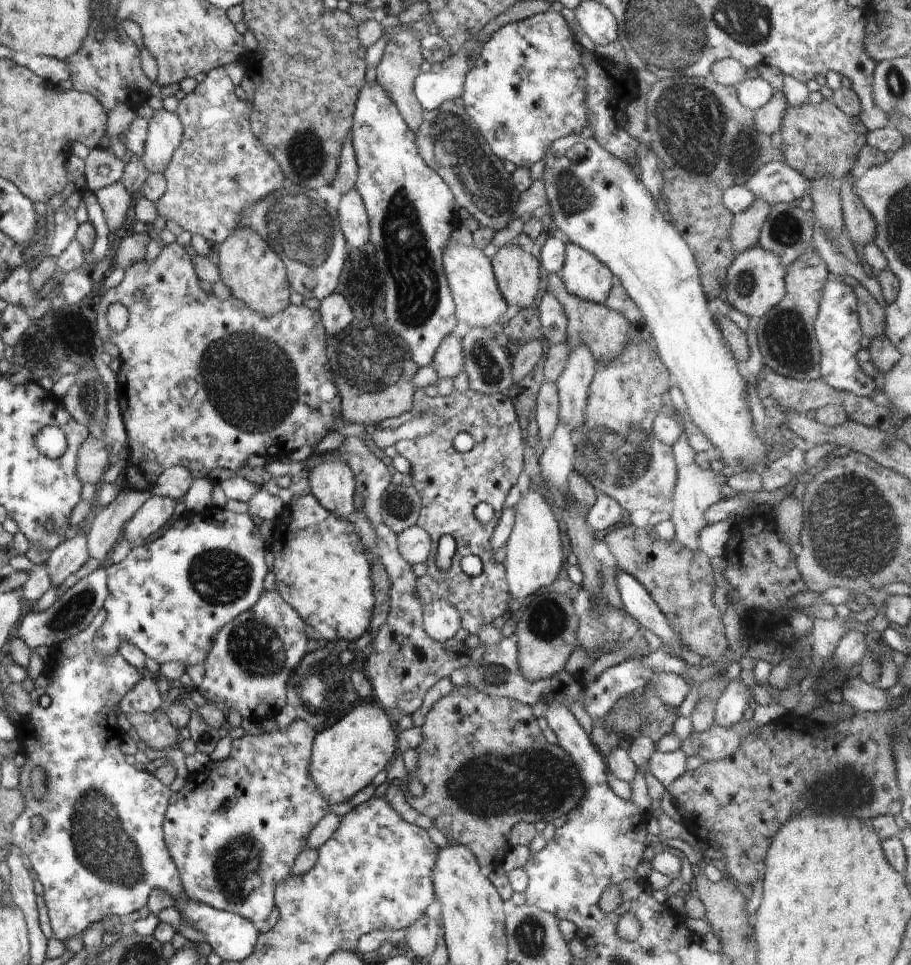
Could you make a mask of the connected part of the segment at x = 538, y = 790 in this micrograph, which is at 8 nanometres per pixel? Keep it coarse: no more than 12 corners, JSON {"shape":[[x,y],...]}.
{"shape":[[454,687],[406,802],[488,877],[584,796],[529,705]]}

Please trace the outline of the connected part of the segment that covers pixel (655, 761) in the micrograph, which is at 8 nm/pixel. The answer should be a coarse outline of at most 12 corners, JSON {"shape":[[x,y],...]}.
{"shape":[[681,750],[655,751],[646,768],[664,788],[686,774],[688,756]]}

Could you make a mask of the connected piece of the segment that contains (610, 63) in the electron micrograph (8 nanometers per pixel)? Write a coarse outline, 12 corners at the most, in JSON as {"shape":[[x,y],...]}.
{"shape":[[582,52],[584,108],[593,137],[622,162],[640,139],[627,106],[640,94],[629,64]]}

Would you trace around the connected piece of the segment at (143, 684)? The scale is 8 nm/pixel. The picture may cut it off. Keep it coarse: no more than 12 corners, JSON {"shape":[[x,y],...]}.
{"shape":[[157,676],[142,678],[120,700],[121,712],[152,714],[163,699]]}

